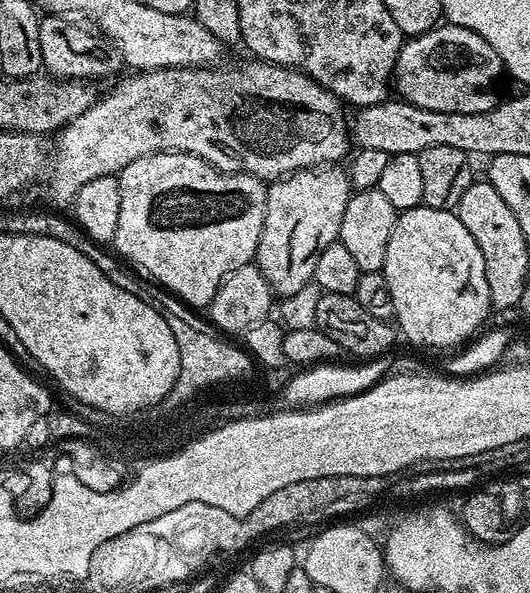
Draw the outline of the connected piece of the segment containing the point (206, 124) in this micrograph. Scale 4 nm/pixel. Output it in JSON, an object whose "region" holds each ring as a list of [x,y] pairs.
{"region":[[[250,61],[244,67],[231,67],[228,71],[215,71],[219,69],[212,69],[210,66],[206,67],[165,67],[161,71],[145,71],[142,73],[132,74],[132,79],[127,79],[124,83],[119,83],[107,96],[96,98],[95,104],[89,109],[85,109],[85,113],[81,113],[77,117],[73,117],[73,121],[69,121],[60,127],[57,134],[54,136],[55,139],[55,151],[53,147],[53,159],[55,155],[55,199],[59,203],[63,203],[70,200],[76,193],[77,189],[81,189],[81,185],[85,185],[85,181],[93,181],[93,177],[105,177],[106,175],[118,175],[122,171],[125,165],[129,165],[133,161],[137,161],[141,157],[146,155],[156,155],[158,151],[183,151],[186,155],[195,155],[198,159],[204,159],[205,162],[209,164],[210,167],[215,167],[218,171],[230,171],[232,173],[238,173],[240,175],[251,175],[255,179],[261,179],[264,181],[274,181],[277,179],[282,179],[284,175],[291,175],[295,171],[305,171],[308,169],[318,169],[324,165],[335,165],[340,162],[339,158],[343,154],[346,156],[348,154],[347,147],[349,148],[349,123],[345,118],[343,120],[343,110],[345,110],[344,104],[341,102],[339,96],[335,95],[331,91],[325,90],[319,82],[315,79],[309,78],[304,75],[302,71],[296,71],[290,67],[280,67],[277,63],[264,63],[262,61]]]}

